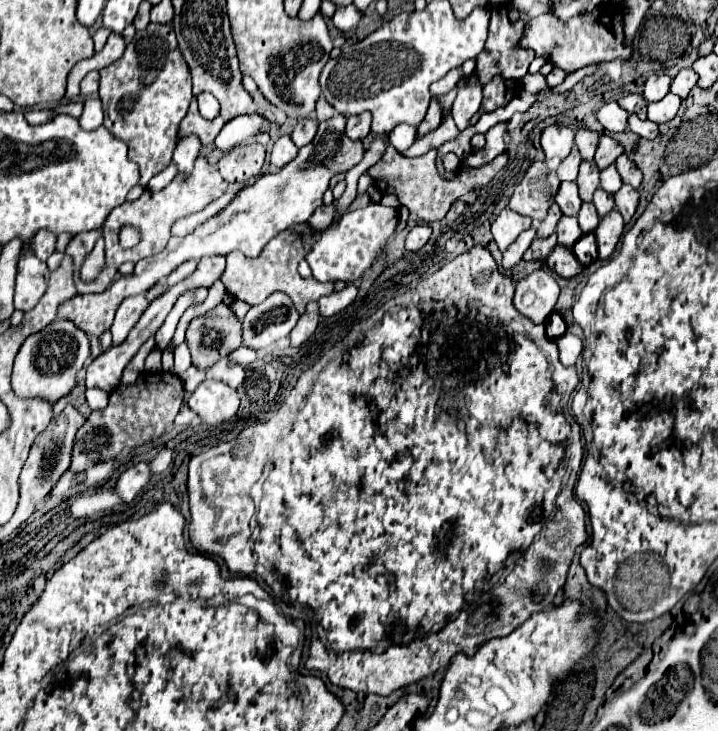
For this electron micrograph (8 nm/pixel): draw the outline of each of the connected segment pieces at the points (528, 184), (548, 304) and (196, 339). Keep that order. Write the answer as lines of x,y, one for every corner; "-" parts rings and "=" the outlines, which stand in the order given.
527,169
523,181
515,185
515,191
509,199
509,207
531,219
543,219
545,211
553,205
555,193
559,189
559,179
547,169
=
533,271
531,275
523,277
515,285
513,305
515,309
529,317
533,323
543,323
559,297
559,285
555,277
547,271
=
217,305
207,315
193,319
187,329
187,347
191,351
191,365
209,369
219,359
241,347
241,321
227,305

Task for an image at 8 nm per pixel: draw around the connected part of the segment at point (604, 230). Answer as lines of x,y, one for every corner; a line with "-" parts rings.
617,211
605,215
595,231
595,237
597,237
597,251
599,251
599,259
605,261
609,259
609,255
615,251
619,239
621,239
621,233
623,233
623,219

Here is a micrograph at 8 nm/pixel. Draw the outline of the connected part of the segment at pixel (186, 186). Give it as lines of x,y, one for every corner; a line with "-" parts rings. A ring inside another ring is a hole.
197,157
193,173
191,173
185,181
173,179
173,181
171,181
163,191
159,191
159,193
153,193
153,191
147,189
137,201
133,201
133,203
123,203
123,205
115,207
115,209
109,213
103,229
85,231
85,233
75,235
73,241
69,243
67,251
65,251
65,253
69,253
69,255
73,257
73,261
75,261
75,285
77,285
77,291
79,291
79,293
101,293
101,291
105,291
105,289
113,283
113,279
115,279
117,269
119,269
121,263
125,263
125,261
137,263
137,261
141,261
141,259
145,259
145,257
151,257
151,255
161,253
161,251
165,249
165,245
167,245
169,229
171,229
171,225
173,225
179,217
185,217
185,215
191,215
191,213
197,213
197,211
205,209
211,201
219,199
225,191
227,191
227,181
221,179
217,167
213,167
213,165
211,165
207,159
203,159
203,157
-
125,225
137,227
137,229
139,229
139,235
141,235
141,241
139,241
135,247
131,247
131,249
123,249
123,247
119,245
119,231
121,231
121,227
125,227
-
101,235
105,237
105,265
103,265
103,269
99,271
99,275
97,275
91,283
85,283
85,281
79,277
79,267
83,265
85,255
93,249
93,243
95,243
97,237
101,237

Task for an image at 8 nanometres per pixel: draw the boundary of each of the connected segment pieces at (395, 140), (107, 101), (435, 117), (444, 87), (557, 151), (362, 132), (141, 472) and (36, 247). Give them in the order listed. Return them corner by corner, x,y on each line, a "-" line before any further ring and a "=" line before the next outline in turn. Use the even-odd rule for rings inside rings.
401,123
393,129
393,133
389,133
389,139
391,139
391,145
397,149
397,151
405,151
413,145
413,141
417,139
417,127
415,125
407,125
407,123
=
149,25
143,31
137,31
133,41
127,45
121,59
111,63
109,67
99,71
99,95
103,101
105,111
105,127
119,139
123,139
129,147
129,159
139,165
141,179
139,185
144,189
153,175
163,171
171,163
171,155
177,145
177,127
181,119
187,115
187,107
191,103
191,83
189,83
189,67
185,67
185,61
181,57
181,51
177,47
177,39
173,35
171,25
=
433,97
433,99
431,99
431,105
429,105
429,111
427,111
423,123
419,125
419,137
425,135
425,133
429,133
429,131
433,131
433,129
437,129
437,127
441,125
441,119
443,119
441,103
439,103
437,97
=
451,69
443,79
435,81
435,83
431,85
431,95
447,95
447,93
457,85
459,77
461,77
459,69
=
549,125
541,135
541,147
543,147
547,159
551,159
551,157
565,159
571,153
573,139
575,139
573,129
563,127
563,125
=
369,111
355,115
355,117
347,117
347,125
345,125
345,135
351,141
361,141
369,135
=
135,463
119,475
117,483
113,485
113,491
121,499
121,503
131,503
133,497
141,491
141,487
147,485
149,477
151,477
149,465
147,463
=
41,229
41,231
33,237
31,249
33,249
33,253
35,253
39,259
47,261
49,255
55,251
55,241
57,241
57,235
55,235
55,233
51,233
51,231
47,231
47,229

